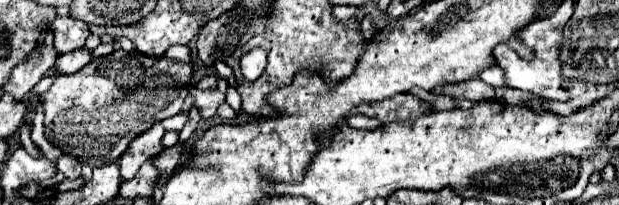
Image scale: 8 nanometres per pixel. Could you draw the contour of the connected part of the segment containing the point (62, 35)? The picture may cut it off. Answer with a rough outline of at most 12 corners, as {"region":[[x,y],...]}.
{"region":[[56,17],[58,55],[84,47],[90,27],[72,17]]}

